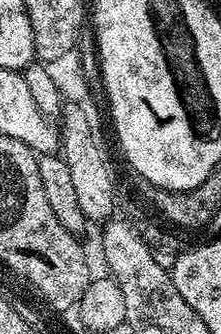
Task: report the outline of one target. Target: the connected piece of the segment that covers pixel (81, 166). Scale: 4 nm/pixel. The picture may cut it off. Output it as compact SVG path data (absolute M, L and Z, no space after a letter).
M70 106L68 110L62 110L62 114L68 114L68 120L60 122L60 152L69 164L72 186L79 198L80 210L84 212L89 223L105 223L115 215L116 204L116 172L108 154L109 149L104 144L96 147L92 142L90 128L93 123L86 122L84 114L78 108Z

